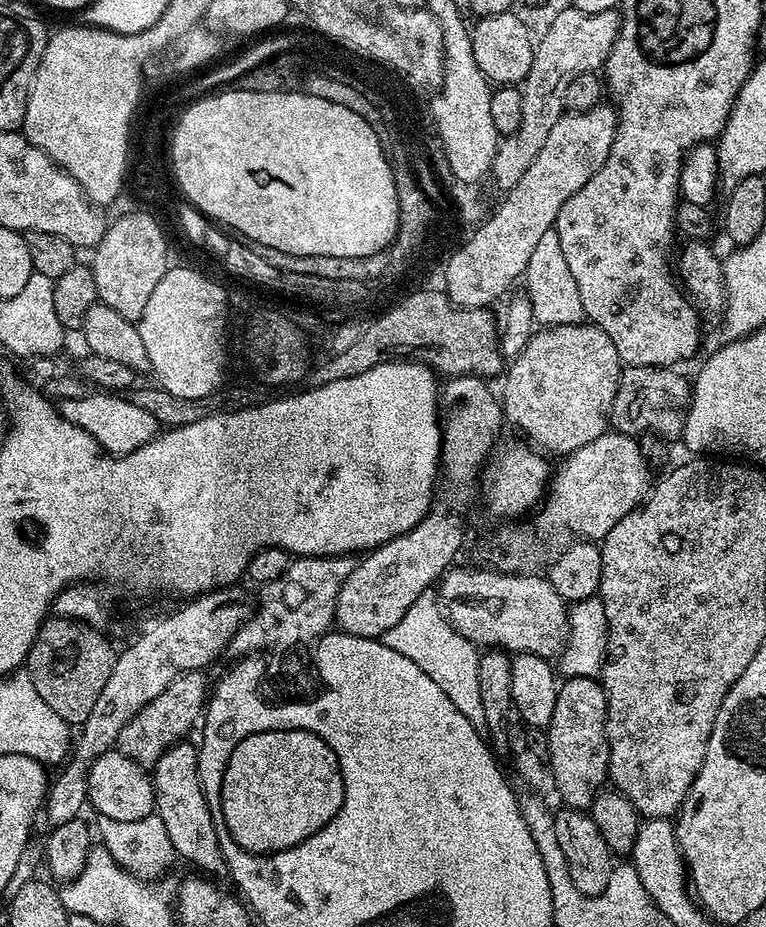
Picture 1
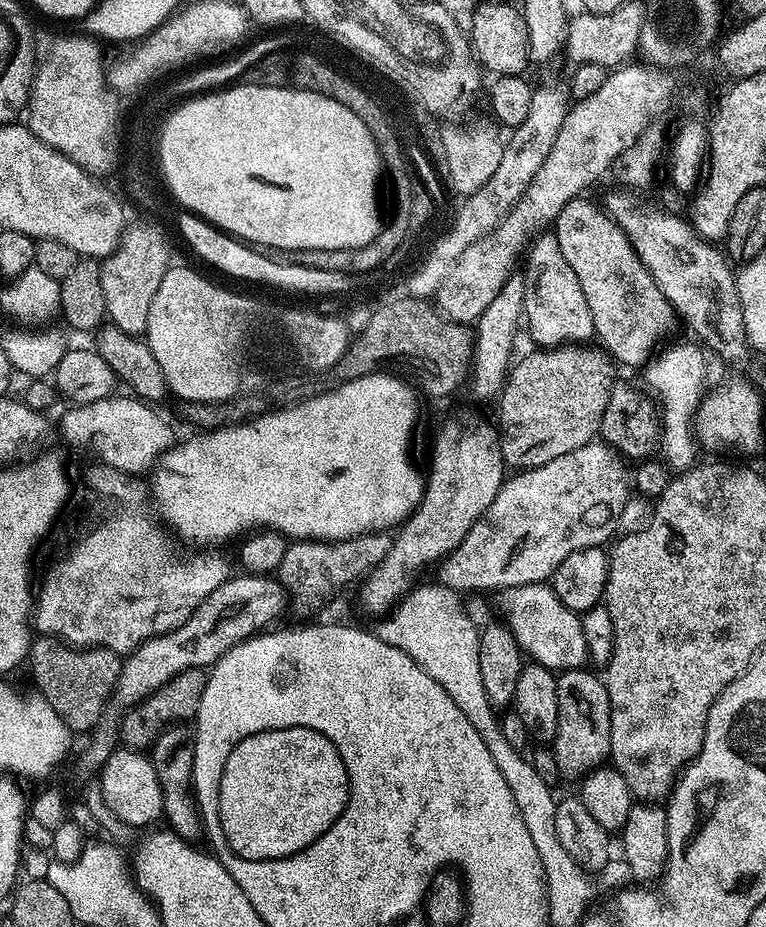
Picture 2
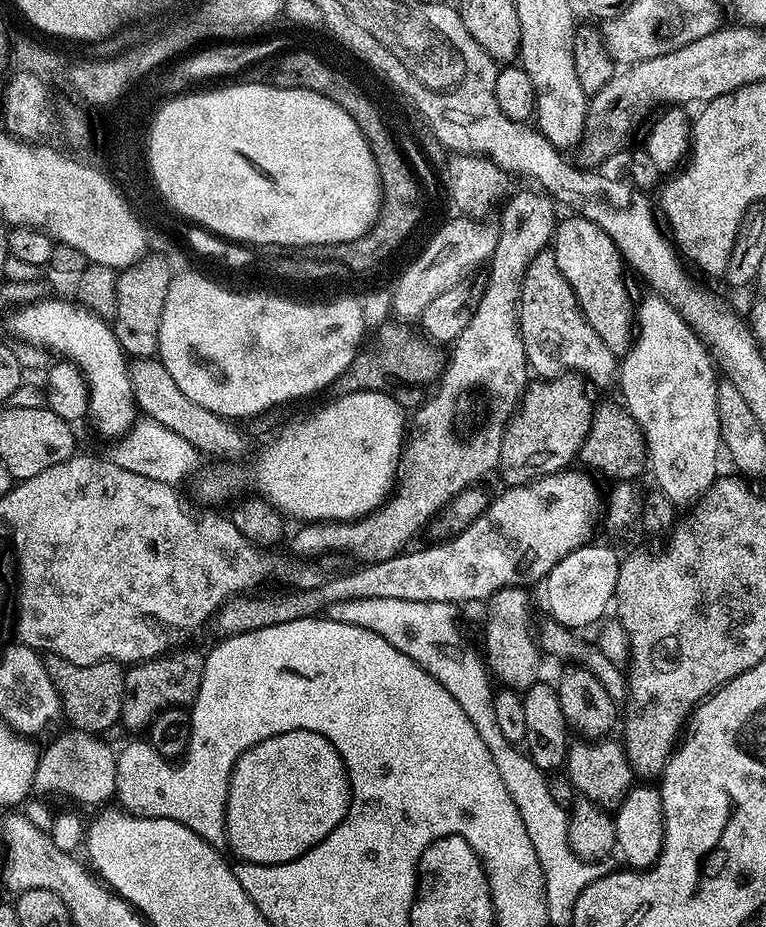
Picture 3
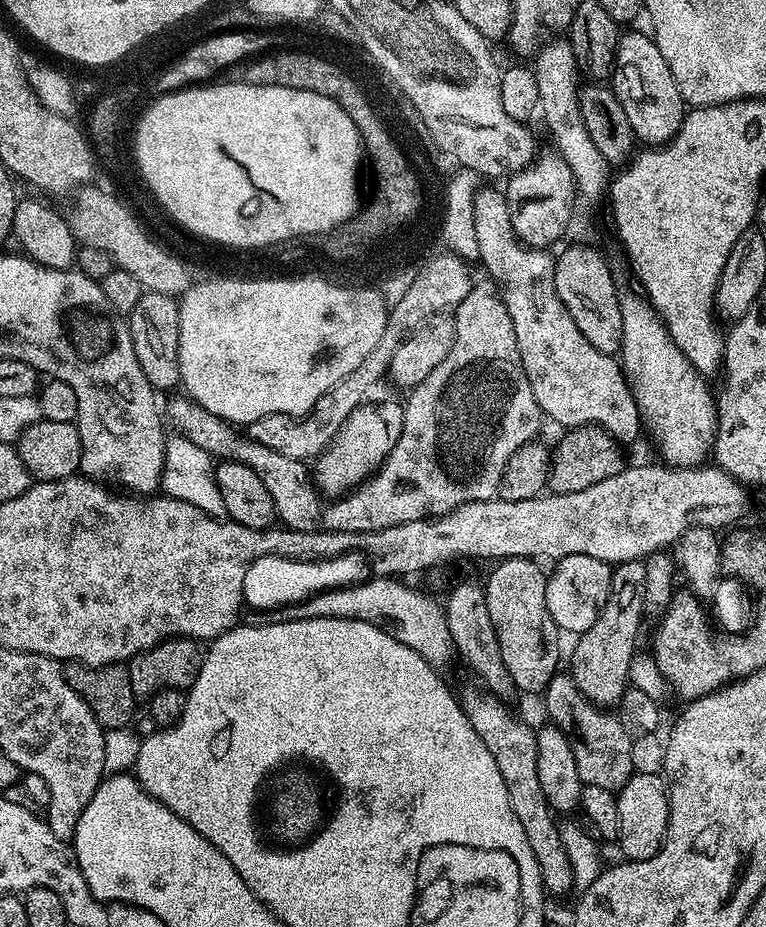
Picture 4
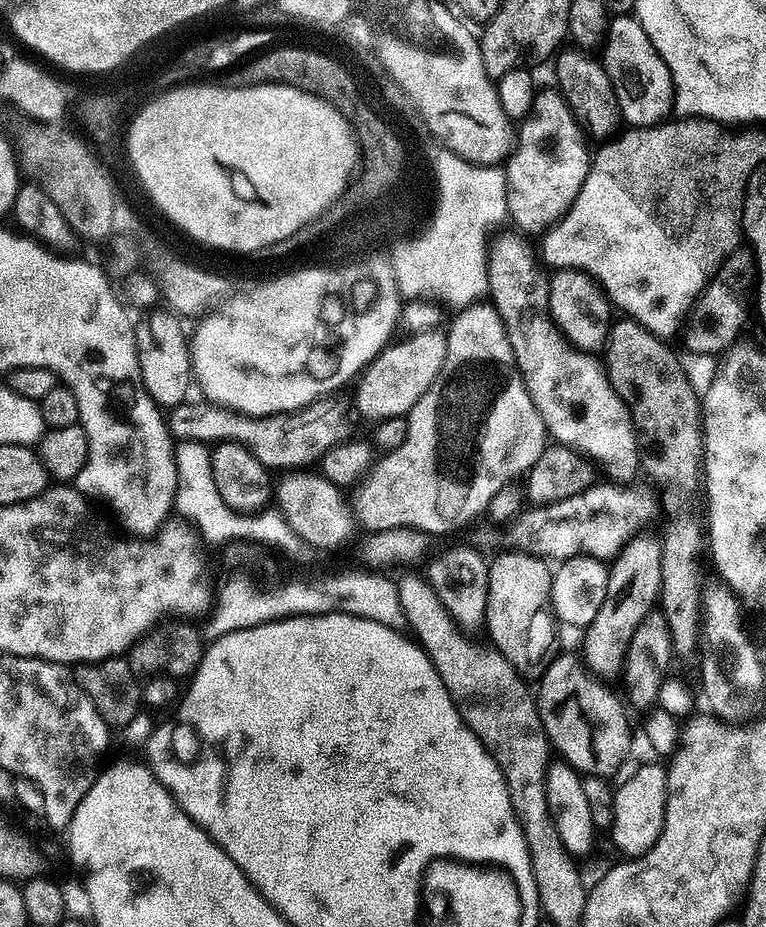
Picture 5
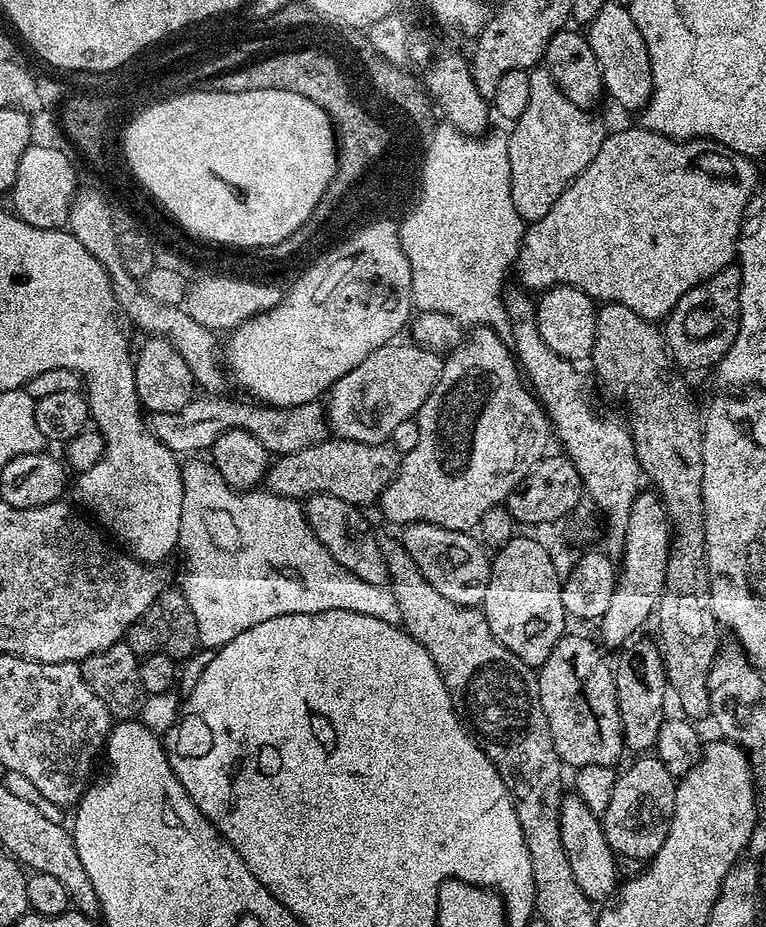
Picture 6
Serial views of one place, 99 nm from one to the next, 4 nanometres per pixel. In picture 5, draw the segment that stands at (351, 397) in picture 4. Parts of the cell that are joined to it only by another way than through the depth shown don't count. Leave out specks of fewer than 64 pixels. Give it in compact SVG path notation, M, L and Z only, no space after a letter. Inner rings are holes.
M321 398L315 400L313 404L301 408L299 412L279 412L273 416L242 416L239 412L233 412L229 408L220 407L214 403L192 404L193 402L185 402L177 404L167 413L166 425L168 431L177 441L197 440L200 444L212 446L217 442L229 440L235 444L246 446L250 450L250 454L254 454L254 458L258 458L258 462L262 462L265 468L269 470L275 470L275 468L280 468L279 470L300 470L305 466L315 465L312 464L315 460L316 463L323 461L324 455L349 435L349 433L347 434L348 408L350 412L349 401L347 404L344 400L332 399L336 398Z

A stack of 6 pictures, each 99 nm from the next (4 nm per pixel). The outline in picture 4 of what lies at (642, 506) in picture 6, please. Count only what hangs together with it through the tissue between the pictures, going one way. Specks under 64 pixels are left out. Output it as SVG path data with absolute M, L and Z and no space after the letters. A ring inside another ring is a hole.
M631 560L625 564L618 564L612 568L612 581L606 602L600 608L598 618L590 630L579 633L575 637L576 645L572 648L572 669L570 675L578 690L591 704L597 706L619 705L625 688L629 687L627 670L633 653L638 650L636 639L640 636L640 619L646 616L643 604L645 593L646 566L643 560Z

